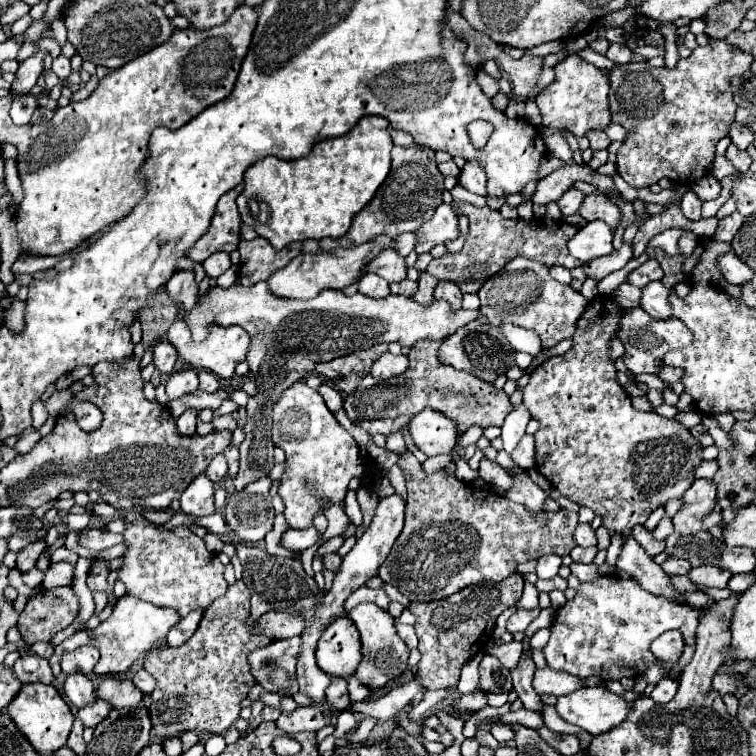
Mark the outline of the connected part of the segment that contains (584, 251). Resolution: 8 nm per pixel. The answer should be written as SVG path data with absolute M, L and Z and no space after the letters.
M590 221L568 243L568 251L582 263L604 257L612 251L612 229L602 221Z

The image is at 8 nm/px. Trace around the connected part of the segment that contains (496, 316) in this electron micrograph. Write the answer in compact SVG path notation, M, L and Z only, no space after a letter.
M526 257L512 259L502 271L492 275L482 289L480 297L480 313L492 323L512 323L524 329L532 329L538 333L542 347L550 349L558 341L574 335L574 327L578 317L582 315L588 301L582 293L574 291L570 285L562 285L550 277L550 271L540 261L530 261Z

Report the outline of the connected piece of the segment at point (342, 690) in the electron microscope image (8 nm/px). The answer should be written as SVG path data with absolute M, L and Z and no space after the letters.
M332 677L332 683L330 687L326 689L326 701L332 709L336 711L344 711L348 709L350 705L350 699L348 699L348 691L346 691L346 679L342 677Z

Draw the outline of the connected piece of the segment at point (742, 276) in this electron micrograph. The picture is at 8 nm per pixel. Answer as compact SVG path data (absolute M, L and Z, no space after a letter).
M732 251L718 257L718 267L720 267L724 279L738 287L744 287L754 277L754 271L750 267L746 267L746 263L742 263Z

